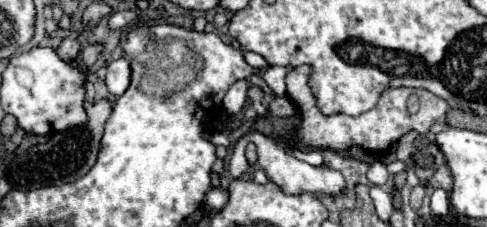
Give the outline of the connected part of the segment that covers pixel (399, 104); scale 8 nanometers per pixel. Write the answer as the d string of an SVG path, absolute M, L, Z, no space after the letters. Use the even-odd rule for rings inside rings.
M298 66L288 70L286 94L292 102L296 102L302 116L302 122L294 132L294 138L310 148L318 148L318 150L330 148L334 152L340 152L352 146L360 146L362 150L368 150L368 152L386 152L392 144L396 144L404 134L412 130L416 130L418 134L426 134L432 128L432 124L444 118L448 112L448 104L424 88L388 88L382 92L378 104L360 116L344 116L344 114L322 116L316 108L314 94L310 92L308 76L310 76L310 66ZM412 94L416 94L420 100L420 110L416 114L410 114L406 108L406 100Z

